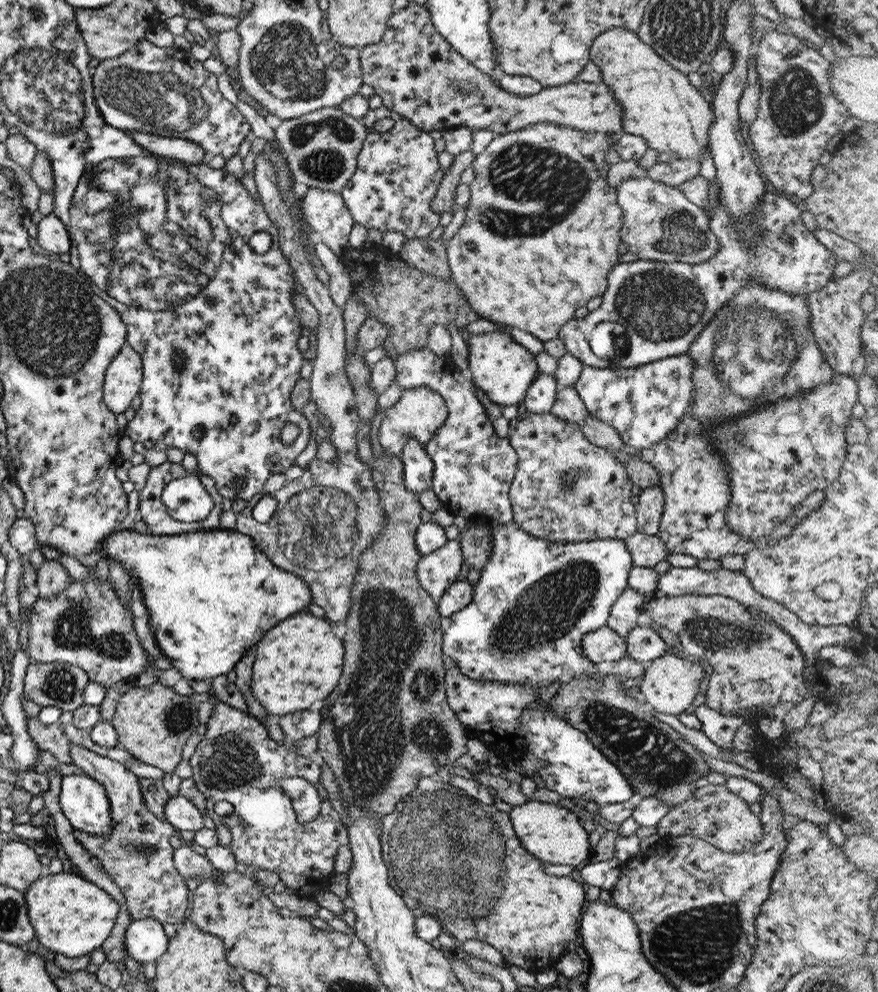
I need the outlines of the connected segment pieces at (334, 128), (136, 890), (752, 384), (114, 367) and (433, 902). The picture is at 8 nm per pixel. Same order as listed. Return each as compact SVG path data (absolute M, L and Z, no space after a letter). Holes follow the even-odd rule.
M325 107L306 115L282 120L274 130L293 182L324 191L339 192L356 169L356 156L368 130L360 120L347 116L339 107Z
M70 743L69 754L72 764L104 788L111 819L111 828L106 835L95 837L91 833L74 830L75 840L97 859L100 868L119 887L125 900L125 910L132 919L147 918L162 925L180 924L187 917L191 892L173 864L169 838L176 833L175 829L147 810L138 777L122 764L75 743Z
M754 278L744 284L734 298L722 306L709 324L708 330L701 331L696 340L685 352L694 360L694 371L691 380L694 384L694 399L688 404L679 425L665 436L665 439L651 445L647 449L639 449L641 462L649 463L658 472L658 483L661 486L664 503L660 521L657 526L657 536L664 542L665 551L669 555L689 555L697 561L702 559L719 560L726 554L743 555L754 549L763 549L766 544L772 544L787 536L796 522L801 522L814 508L817 508L824 498L823 492L815 491L794 508L787 520L767 536L757 540L741 538L733 532L724 519L728 500L731 498L729 477L722 466L719 453L715 453L711 441L707 441L707 432L719 424L727 424L747 412L751 412L753 404L757 406L775 402L781 397L802 395L818 384L828 381L833 375L833 369L823 360L821 351L817 348L808 327L808 310L805 299L807 294L785 294L772 288L758 284Z
M125 343L113 357L113 360L107 365L104 373L105 376L102 384L103 404L115 415L122 414L129 408L131 400L139 394L142 381L142 362L139 358L139 353L135 352Z
M436 775L433 776L416 776L415 779L415 788L411 789L411 792L404 797L401 797L394 806L394 809L387 813L385 816L380 818L380 853L383 859L383 862L386 866L387 876L388 876L388 885L392 887L393 891L398 895L401 896L402 902L405 906L409 907L410 909L420 909L424 912L424 914L429 914L435 917L435 919L440 923L441 929L443 932L447 933L452 938L455 938L457 944L461 944L465 942L465 940L479 940L479 942L485 942L492 946L497 952L501 953L501 957L505 960L506 965L507 963L512 964L520 969L524 969L529 971L533 975L541 972L542 970L549 969L550 967L554 967L554 965L559 961L559 958L564 953L564 948L569 943L573 943L576 937L576 928L577 928L577 920L579 920L579 915L581 914L581 908L583 908L583 902L585 902L585 897L583 897L583 886L571 877L567 876L553 876L549 874L545 874L543 871L543 863L540 860L537 860L534 856L531 856L521 845L518 841L518 838L515 836L514 830L512 829L508 813L501 812L495 809L494 805L486 805L480 803L478 800L475 800L472 796L465 795L461 789L454 789L452 785L443 783L443 780L437 778ZM443 882L453 882L453 888L445 888L443 886Z

